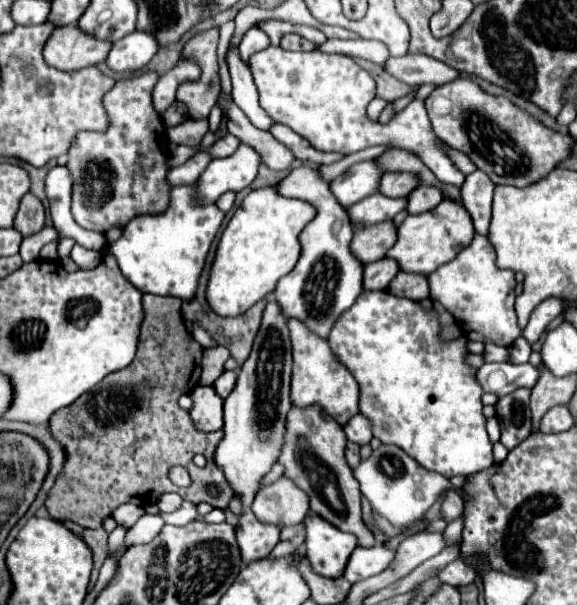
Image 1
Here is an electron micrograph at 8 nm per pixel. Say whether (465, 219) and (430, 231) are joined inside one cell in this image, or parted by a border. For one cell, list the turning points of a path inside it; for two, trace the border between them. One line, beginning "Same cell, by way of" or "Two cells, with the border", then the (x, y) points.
Same cell, by way of (453, 226), (442, 221)

